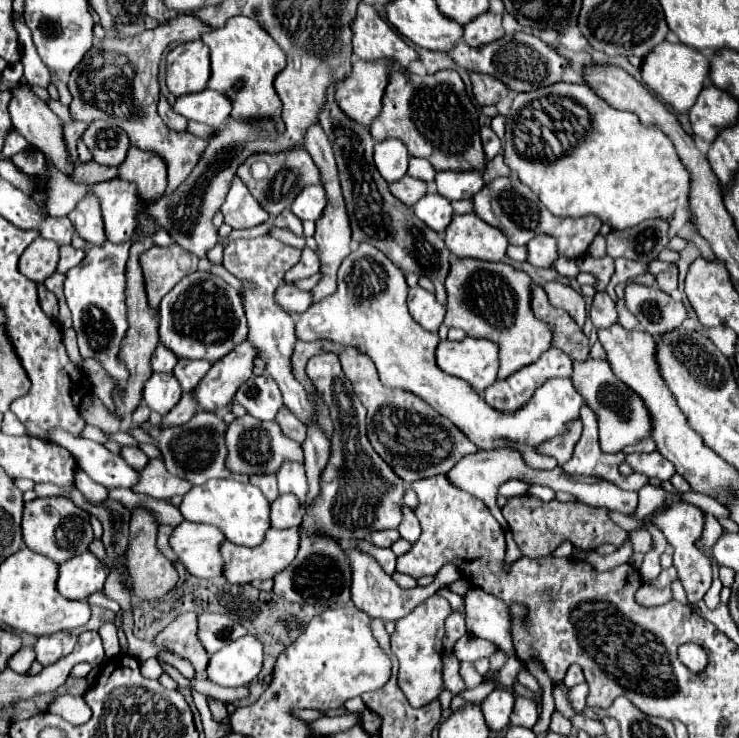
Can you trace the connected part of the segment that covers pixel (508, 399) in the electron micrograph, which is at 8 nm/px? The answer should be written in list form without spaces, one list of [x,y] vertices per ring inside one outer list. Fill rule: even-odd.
[[[547,349],[537,363],[531,363],[517,373],[513,373],[509,379],[497,379],[483,399],[487,405],[501,413],[511,413],[527,405],[547,379],[553,377],[569,377],[573,373],[573,361],[559,349]]]

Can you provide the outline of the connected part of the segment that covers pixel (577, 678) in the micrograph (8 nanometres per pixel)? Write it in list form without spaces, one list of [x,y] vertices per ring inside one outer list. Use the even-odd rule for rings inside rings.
[[[571,665],[571,667],[567,669],[567,675],[565,675],[565,685],[573,687],[573,685],[583,683],[583,681],[585,681],[585,679],[583,679],[583,671],[581,671],[581,667],[579,667],[579,665]]]

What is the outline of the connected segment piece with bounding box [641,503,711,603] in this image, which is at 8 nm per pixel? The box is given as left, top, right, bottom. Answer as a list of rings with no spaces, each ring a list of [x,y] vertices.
[[[673,503],[669,509],[661,511],[661,513],[655,513],[649,521],[641,521],[643,529],[647,529],[651,523],[653,527],[661,529],[663,535],[667,537],[669,545],[673,545],[675,549],[675,555],[673,555],[673,565],[677,567],[679,571],[679,581],[683,583],[685,587],[685,593],[687,593],[687,599],[691,603],[703,599],[703,595],[709,591],[711,587],[711,563],[709,559],[695,547],[695,541],[699,539],[703,527],[705,527],[705,511],[701,511],[699,507],[691,505],[691,503]]]

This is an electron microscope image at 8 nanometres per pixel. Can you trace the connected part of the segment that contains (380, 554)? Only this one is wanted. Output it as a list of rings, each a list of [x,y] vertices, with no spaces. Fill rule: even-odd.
[[[359,541],[357,547],[363,547],[363,551],[371,551],[371,555],[375,555],[375,559],[379,559],[379,565],[381,565],[389,575],[395,573],[397,555],[395,555],[391,549],[379,549],[379,547],[373,547],[373,545],[365,543],[365,541]]]

